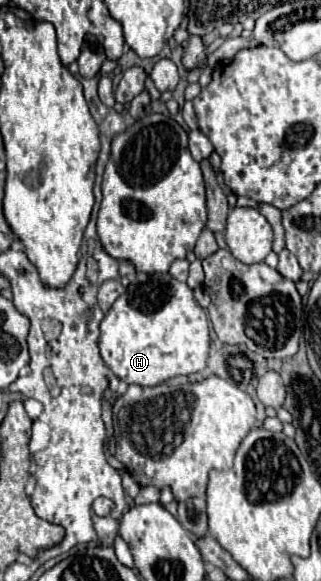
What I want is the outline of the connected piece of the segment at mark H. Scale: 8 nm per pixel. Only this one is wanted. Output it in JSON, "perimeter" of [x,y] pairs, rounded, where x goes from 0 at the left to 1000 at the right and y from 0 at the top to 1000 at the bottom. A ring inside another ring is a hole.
{"perimeter":[[[427,470],[402,487],[396,501],[352,522],[333,542],[315,552],[315,580],[308,601],[327,628],[389,659],[439,663],[439,666],[483,666],[514,659],[551,645],[595,645],[639,635],[645,608],[651,608],[651,556],[639,532],[601,511],[601,501],[545,480],[526,470],[483,470],[445,473]]]}

